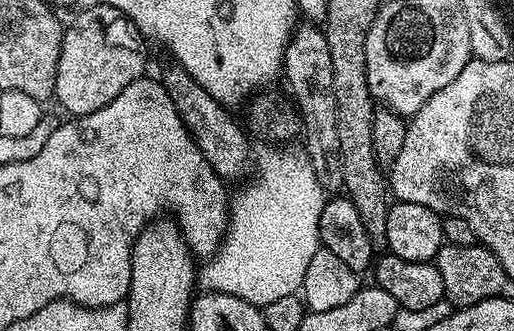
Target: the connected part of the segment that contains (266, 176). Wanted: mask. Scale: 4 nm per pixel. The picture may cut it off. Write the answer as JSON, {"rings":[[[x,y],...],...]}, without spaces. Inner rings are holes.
{"rings":[[[270,150],[262,159],[257,159],[256,173],[245,183],[246,187],[239,192],[238,195],[229,199],[228,205],[230,208],[230,225],[226,231],[225,238],[222,239],[222,244],[219,246],[214,257],[205,263],[206,266],[201,267],[200,282],[202,282],[207,291],[216,293],[228,293],[232,296],[240,296],[240,300],[248,300],[254,303],[255,306],[261,308],[272,304],[272,300],[280,300],[280,296],[288,296],[289,294],[297,295],[302,289],[302,281],[304,280],[304,272],[308,272],[308,264],[312,260],[312,256],[316,256],[316,252],[320,249],[318,237],[320,236],[320,212],[324,212],[324,204],[328,197],[326,191],[320,188],[320,180],[316,180],[316,172],[312,172],[312,164],[306,158],[305,153],[294,150]]]}

